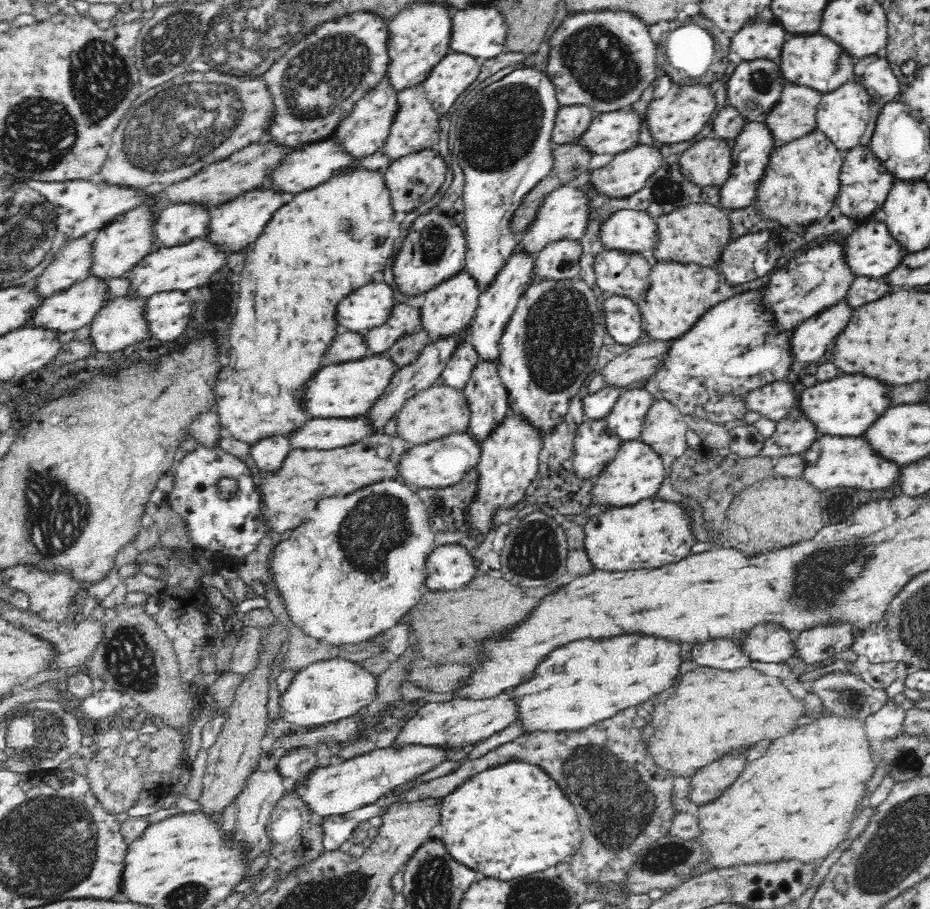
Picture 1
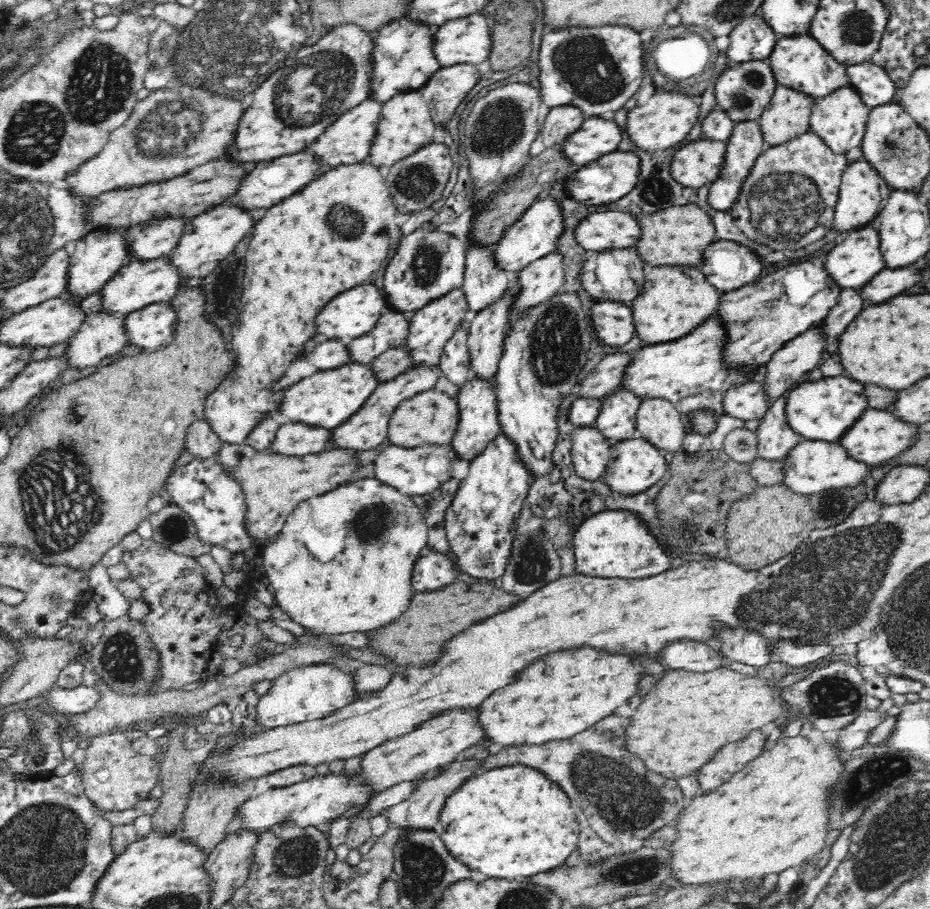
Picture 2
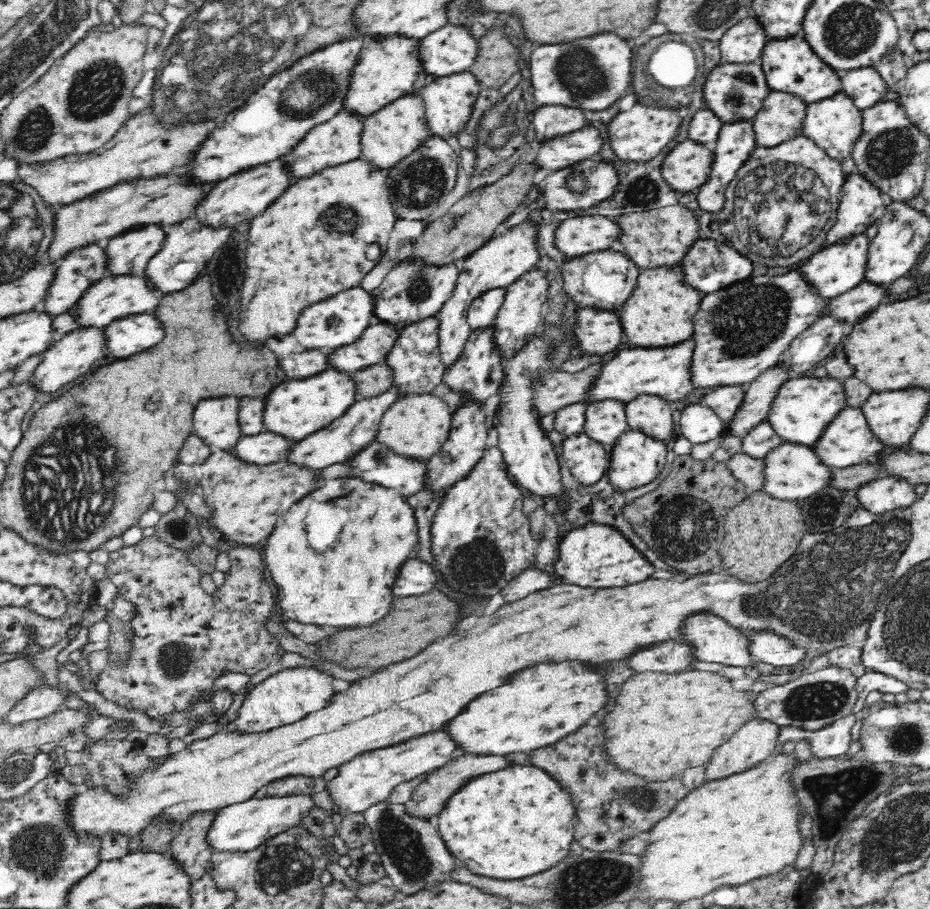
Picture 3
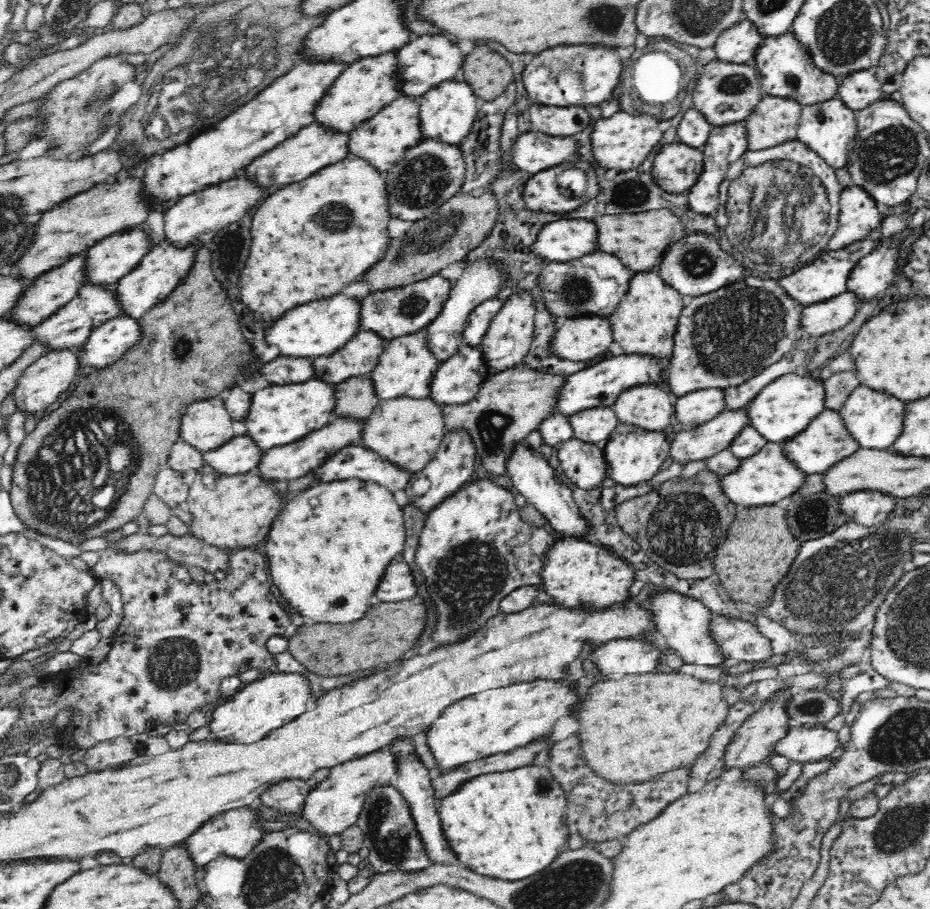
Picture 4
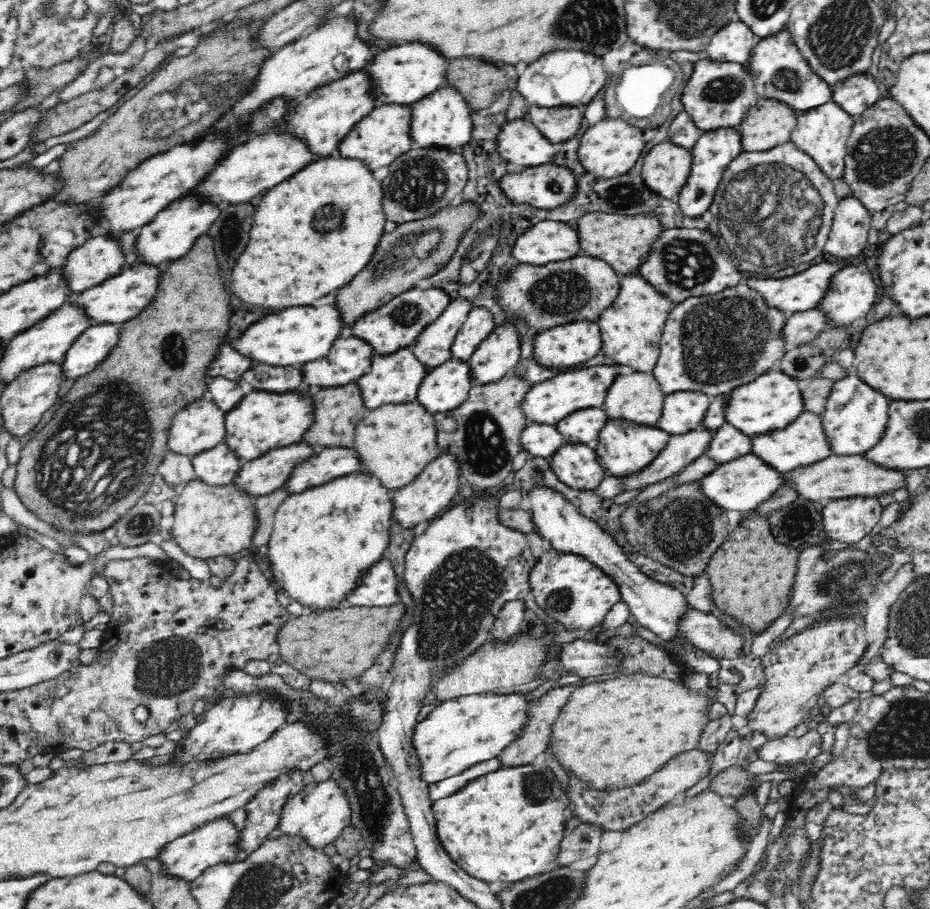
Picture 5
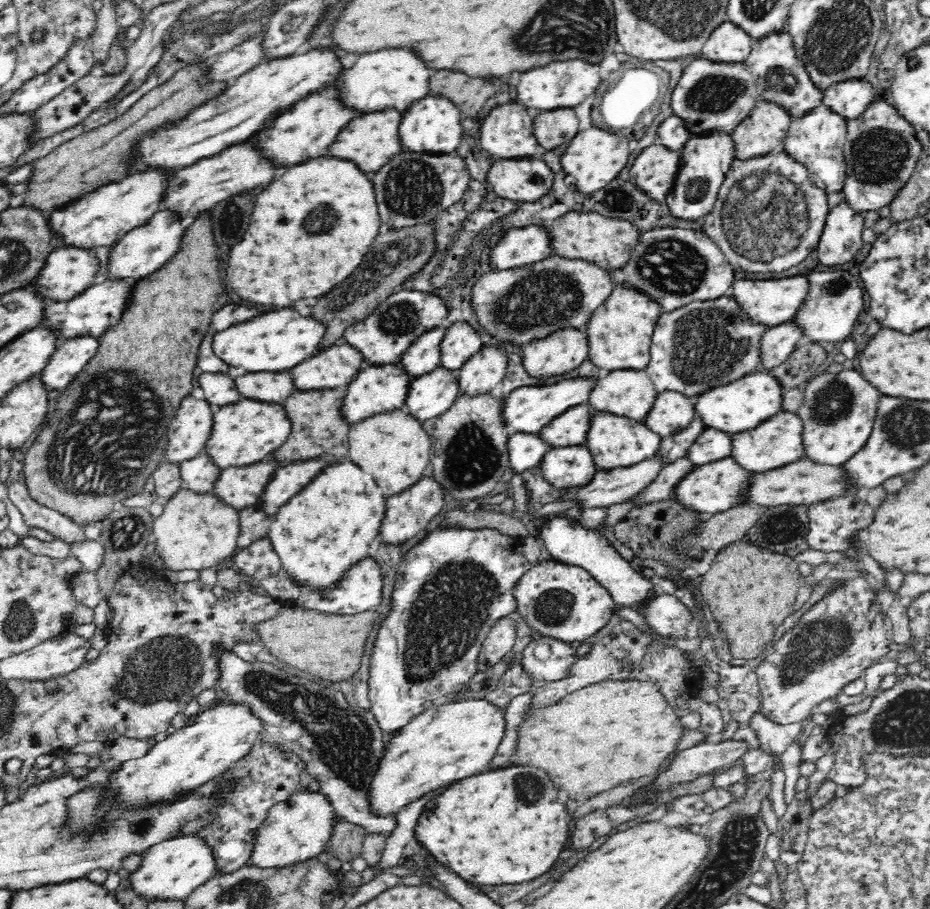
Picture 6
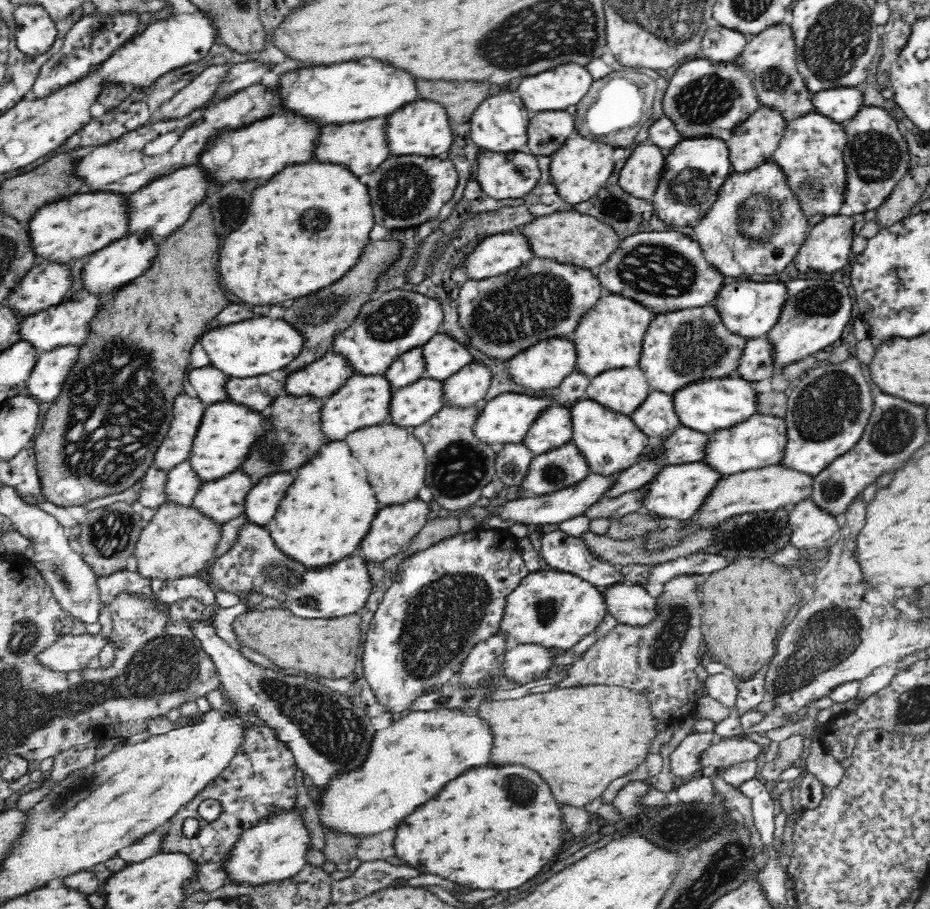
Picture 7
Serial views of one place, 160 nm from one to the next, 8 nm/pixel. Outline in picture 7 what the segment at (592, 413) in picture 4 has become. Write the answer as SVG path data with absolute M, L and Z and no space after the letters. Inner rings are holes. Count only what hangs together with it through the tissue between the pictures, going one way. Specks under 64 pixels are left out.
M552 406L540 414L539 420L528 430L524 443L539 455L572 443L574 423L571 406Z

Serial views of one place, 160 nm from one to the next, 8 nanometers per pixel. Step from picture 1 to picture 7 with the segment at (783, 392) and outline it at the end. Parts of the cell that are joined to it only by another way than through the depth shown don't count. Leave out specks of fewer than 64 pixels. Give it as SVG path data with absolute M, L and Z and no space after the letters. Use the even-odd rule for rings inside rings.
M652 390L648 398L645 398L644 404L635 413L630 414L630 417L640 427L640 430L653 440L668 438L670 434L676 432L676 428L683 425L676 411L676 405L674 405L674 395L662 391Z

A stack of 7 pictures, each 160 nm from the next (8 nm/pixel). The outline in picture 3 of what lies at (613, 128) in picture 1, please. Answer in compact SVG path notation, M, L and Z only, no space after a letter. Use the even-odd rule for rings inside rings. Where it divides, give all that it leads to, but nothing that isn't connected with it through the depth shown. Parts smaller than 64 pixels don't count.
M586 123L580 130L544 140L534 161L540 168L552 171L574 166L578 162L595 158L604 146L602 131L592 123Z

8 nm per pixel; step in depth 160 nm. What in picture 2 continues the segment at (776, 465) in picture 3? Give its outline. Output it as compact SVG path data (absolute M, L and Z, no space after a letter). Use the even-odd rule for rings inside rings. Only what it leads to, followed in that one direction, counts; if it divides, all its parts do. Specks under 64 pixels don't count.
M803 439L784 458L784 483L798 493L816 494L826 489L846 488L864 484L870 478L873 467L851 457L840 441Z

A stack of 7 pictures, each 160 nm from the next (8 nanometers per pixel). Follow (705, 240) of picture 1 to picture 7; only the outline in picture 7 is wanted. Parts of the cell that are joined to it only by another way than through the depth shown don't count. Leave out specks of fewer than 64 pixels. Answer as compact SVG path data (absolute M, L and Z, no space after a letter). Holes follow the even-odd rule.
M576 209L554 212L530 225L526 224L518 231L530 236L536 257L550 258L560 263L570 263L593 271L608 263L610 258L620 250L623 242L612 226L601 222L594 215L584 214Z

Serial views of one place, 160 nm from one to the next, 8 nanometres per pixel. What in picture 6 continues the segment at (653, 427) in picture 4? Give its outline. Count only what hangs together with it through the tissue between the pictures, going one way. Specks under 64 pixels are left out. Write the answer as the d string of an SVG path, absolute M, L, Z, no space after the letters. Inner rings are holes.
M616 370L596 380L596 388L592 390L588 404L594 407L597 414L610 413L617 417L628 417L633 421L644 422L655 405L658 393L645 370Z

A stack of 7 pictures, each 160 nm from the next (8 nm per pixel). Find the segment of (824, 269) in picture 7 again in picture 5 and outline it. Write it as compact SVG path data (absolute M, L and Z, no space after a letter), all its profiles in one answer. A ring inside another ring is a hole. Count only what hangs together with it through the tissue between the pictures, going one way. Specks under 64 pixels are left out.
M854 195L841 198L824 252L837 258L856 258L868 247L872 211Z

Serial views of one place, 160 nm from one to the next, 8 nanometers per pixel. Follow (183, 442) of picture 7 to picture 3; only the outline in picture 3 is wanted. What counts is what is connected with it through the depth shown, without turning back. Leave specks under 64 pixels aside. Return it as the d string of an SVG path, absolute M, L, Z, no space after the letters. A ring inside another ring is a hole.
M236 395L203 398L196 405L193 432L208 445L234 449L244 435L240 428L241 409L242 398Z

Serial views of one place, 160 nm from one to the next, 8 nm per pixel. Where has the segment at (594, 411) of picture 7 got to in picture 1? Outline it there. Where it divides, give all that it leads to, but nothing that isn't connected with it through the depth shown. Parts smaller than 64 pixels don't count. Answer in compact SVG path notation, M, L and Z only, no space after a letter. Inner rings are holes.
M640 440L623 441L616 456L597 476L592 486L592 502L604 508L625 508L652 499L665 478L665 459Z

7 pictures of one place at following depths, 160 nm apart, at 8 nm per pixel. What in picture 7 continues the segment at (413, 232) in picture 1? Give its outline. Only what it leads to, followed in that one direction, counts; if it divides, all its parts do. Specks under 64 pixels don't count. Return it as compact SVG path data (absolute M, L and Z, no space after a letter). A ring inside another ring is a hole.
M392 290L376 295L374 300L363 306L354 324L336 338L334 350L340 350L358 373L385 375L403 352L424 346L440 332L443 320L440 301L414 291Z

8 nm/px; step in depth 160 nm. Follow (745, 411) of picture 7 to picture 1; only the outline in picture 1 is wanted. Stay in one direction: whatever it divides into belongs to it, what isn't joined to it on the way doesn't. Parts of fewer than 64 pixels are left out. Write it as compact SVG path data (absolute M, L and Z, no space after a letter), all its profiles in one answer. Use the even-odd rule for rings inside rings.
M841 374L830 382L818 382L813 386L801 388L797 408L814 421L814 425L823 435L862 436L878 418L882 418L887 410L894 406L888 390L890 388L876 378L868 378L862 374L852 374L852 376Z

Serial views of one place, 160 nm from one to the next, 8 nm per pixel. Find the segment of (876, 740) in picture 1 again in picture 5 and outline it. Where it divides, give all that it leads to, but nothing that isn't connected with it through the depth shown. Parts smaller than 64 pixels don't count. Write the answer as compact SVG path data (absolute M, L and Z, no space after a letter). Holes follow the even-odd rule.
M810 730L804 736L784 736L756 745L758 760L776 762L778 765L794 766L810 764L822 754L824 740L818 730Z

